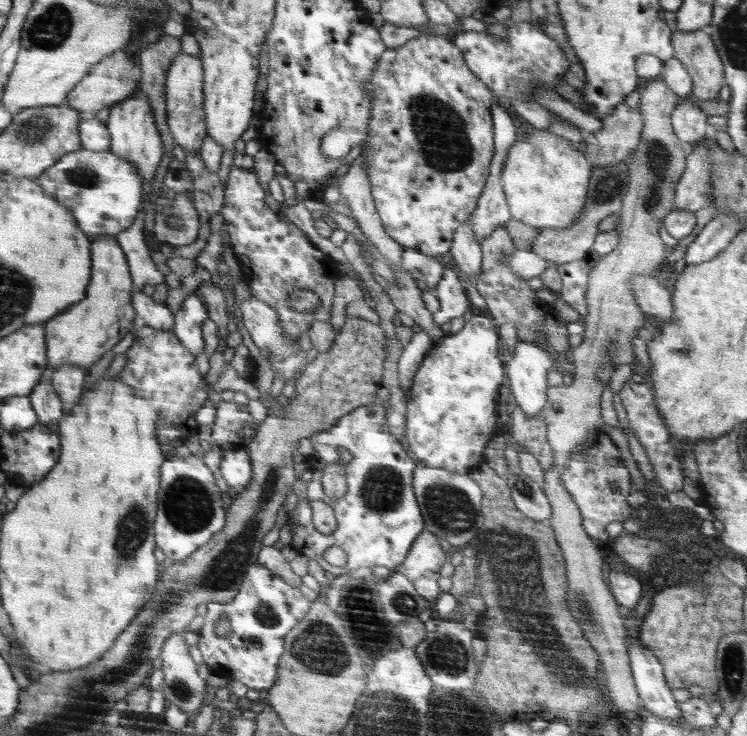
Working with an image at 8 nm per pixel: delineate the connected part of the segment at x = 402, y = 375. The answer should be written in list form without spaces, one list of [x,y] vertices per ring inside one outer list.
[[[416,328],[410,342],[402,349],[402,354],[398,359],[398,378],[404,391],[408,391],[411,387],[416,371],[432,348],[432,342],[430,335],[425,330]]]

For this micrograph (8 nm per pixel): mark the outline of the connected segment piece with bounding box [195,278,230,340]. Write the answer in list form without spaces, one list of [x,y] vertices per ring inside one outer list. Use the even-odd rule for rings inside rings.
[[[211,278],[211,281],[203,281],[195,293],[207,304],[208,319],[218,326],[219,340],[226,340],[230,334],[227,330],[229,316],[226,314],[226,297],[220,289],[220,284],[212,282]]]

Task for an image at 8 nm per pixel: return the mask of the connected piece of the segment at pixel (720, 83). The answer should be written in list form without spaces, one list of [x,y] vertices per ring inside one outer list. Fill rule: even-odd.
[[[707,29],[692,32],[673,31],[672,45],[676,57],[685,65],[693,87],[691,94],[698,100],[716,100],[724,86],[723,64]]]

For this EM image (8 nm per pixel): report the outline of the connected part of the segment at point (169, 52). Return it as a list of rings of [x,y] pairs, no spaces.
[[[164,34],[157,42],[152,43],[152,46],[142,49],[137,55],[142,71],[139,88],[154,110],[166,152],[172,152],[176,142],[167,123],[165,80],[172,59],[180,53],[181,39]]]

